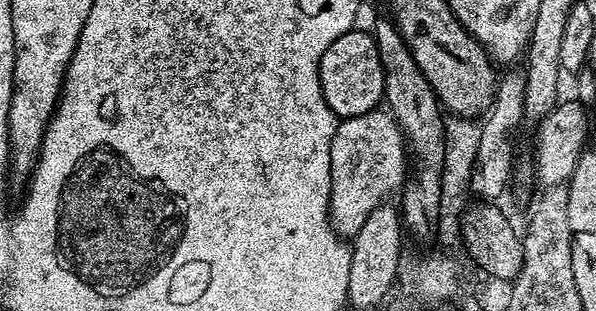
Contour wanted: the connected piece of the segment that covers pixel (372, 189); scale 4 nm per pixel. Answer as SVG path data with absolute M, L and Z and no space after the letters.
M386 110L340 119L329 150L329 166L331 193L327 215L331 217L331 229L340 238L352 238L361 230L365 218L389 197L387 195L398 193L405 183L409 172L409 153L403 131Z

